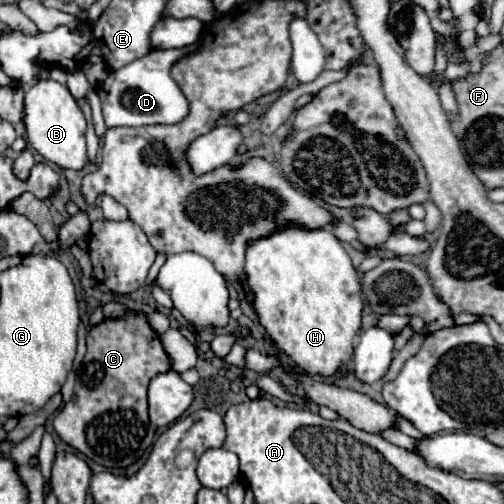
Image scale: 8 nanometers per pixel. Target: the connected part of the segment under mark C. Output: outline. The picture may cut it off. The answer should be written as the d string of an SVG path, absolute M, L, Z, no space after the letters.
M128 310L120 318L106 318L92 330L88 330L88 352L84 356L84 364L78 370L78 380L76 380L76 390L74 390L74 400L62 406L62 410L54 418L54 430L56 434L94 460L96 464L112 470L112 468L126 468L132 466L154 442L156 428L150 426L148 420L148 402L146 402L146 390L150 380L156 374L168 372L170 370L170 356L166 354L160 336L152 330L148 322L146 312L134 312Z

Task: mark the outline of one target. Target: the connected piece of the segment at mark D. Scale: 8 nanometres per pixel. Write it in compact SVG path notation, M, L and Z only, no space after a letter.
M196 44L180 50L150 50L132 64L110 70L110 74L96 84L96 94L102 102L106 126L148 126L148 124L176 124L188 114L188 100L170 76L170 66L184 54L196 50Z

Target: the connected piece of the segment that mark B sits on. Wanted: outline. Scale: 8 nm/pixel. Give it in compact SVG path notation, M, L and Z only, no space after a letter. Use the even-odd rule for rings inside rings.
M40 80L36 86L26 90L24 98L24 126L28 132L28 142L32 148L44 156L46 160L54 162L62 170L82 170L88 162L86 156L86 118L76 102L76 98L68 92L64 84L58 84L54 80Z

